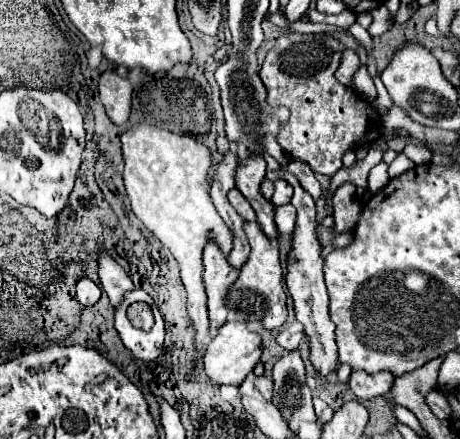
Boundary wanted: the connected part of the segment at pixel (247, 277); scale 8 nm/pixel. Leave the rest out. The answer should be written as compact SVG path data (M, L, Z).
M246 223L244 231L250 241L250 257L240 269L238 279L234 281L230 293L228 293L228 303L230 307L238 313L238 319L244 321L260 321L264 329L276 329L284 325L288 311L286 311L286 291L284 291L284 273L280 267L280 257L278 249L272 245L272 241L262 233L258 223Z

